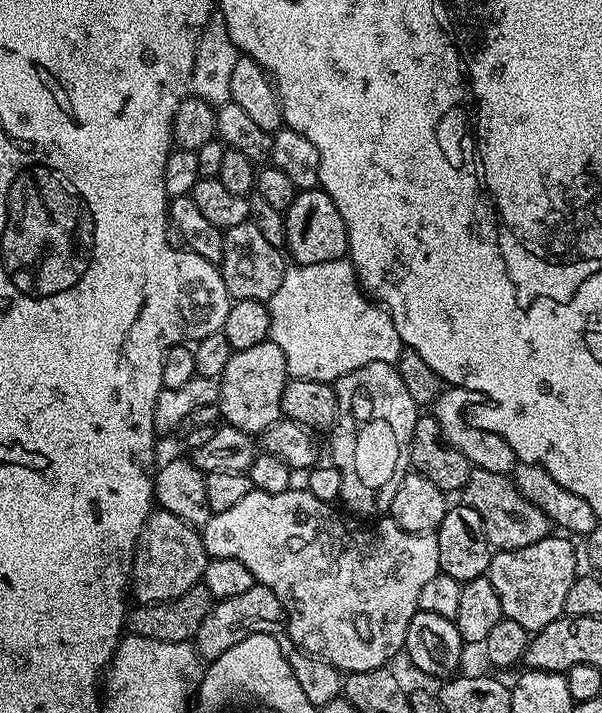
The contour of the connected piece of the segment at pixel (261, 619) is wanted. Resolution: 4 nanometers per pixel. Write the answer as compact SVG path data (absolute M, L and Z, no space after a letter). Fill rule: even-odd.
M261 584L250 586L243 594L237 594L234 598L226 598L213 603L210 614L206 616L202 626L198 628L198 634L194 638L194 647L205 661L217 660L230 646L238 646L242 638L250 638L250 634L270 634L276 636L285 631L288 622L288 614L285 612L282 602L274 590L270 590Z

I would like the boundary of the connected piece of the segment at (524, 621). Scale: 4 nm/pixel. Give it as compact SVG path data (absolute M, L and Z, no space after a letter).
M550 534L532 546L497 551L491 557L486 575L490 582L494 582L494 591L498 593L498 602L502 602L505 620L518 622L518 626L531 634L542 630L542 626L550 626L550 622L564 615L566 594L570 594L570 586L578 575L578 548L571 542L567 535Z

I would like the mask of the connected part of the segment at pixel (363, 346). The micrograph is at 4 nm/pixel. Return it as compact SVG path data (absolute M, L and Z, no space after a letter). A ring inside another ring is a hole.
M348 258L285 267L282 286L274 290L266 303L270 314L268 339L276 343L282 354L286 354L286 370L294 380L332 384L350 374L350 370L358 370L370 362L395 364L405 349L398 330L394 330L388 309L366 295L360 279L356 277L356 267Z

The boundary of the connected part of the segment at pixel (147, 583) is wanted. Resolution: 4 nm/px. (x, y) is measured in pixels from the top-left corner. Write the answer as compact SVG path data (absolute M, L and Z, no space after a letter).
M153 510L136 540L136 547L132 556L132 592L136 595L135 603L143 606L145 604L166 604L177 600L186 590L201 583L204 579L204 571L209 562L208 551L204 548L203 535L197 529L191 528L182 518L163 510Z

